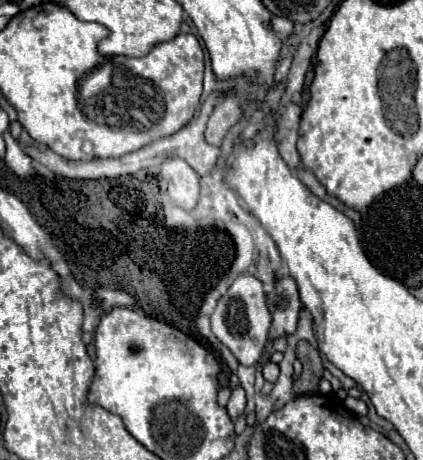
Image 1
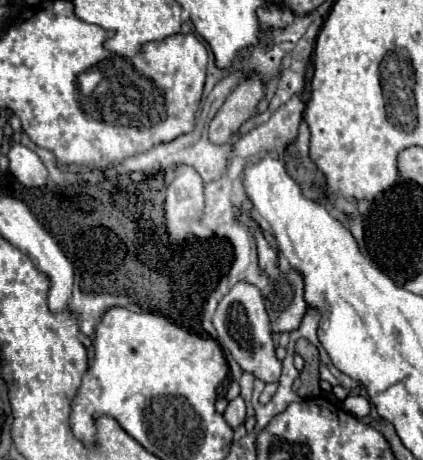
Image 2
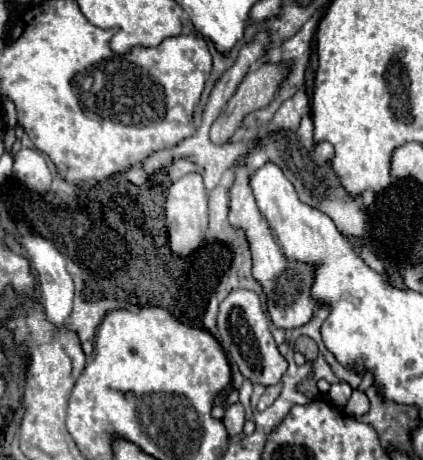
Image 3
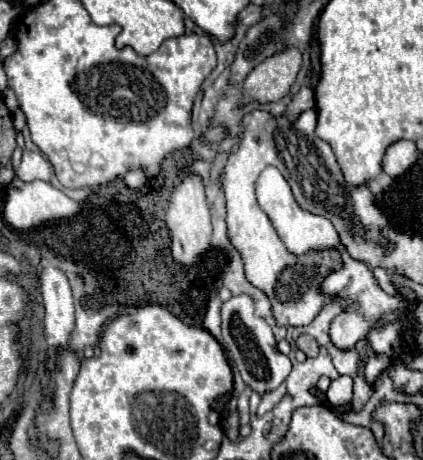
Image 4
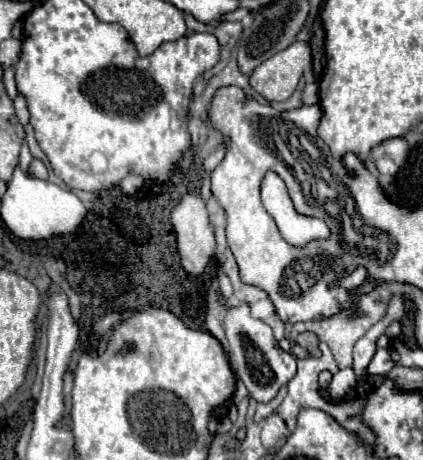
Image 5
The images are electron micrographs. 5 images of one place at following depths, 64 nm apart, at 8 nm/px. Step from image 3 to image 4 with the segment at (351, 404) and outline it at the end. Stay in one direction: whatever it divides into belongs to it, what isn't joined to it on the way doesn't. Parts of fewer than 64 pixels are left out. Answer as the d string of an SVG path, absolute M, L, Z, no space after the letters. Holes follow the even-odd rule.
M364 364L358 368L358 376L354 378L354 398L352 398L352 410L360 410L364 402L372 396L372 386L364 380Z

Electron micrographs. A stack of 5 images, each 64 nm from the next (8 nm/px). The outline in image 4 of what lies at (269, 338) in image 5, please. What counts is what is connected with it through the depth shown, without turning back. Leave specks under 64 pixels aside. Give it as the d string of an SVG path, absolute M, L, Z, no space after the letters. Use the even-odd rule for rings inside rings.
M246 294L232 296L228 302L222 304L222 338L228 360L236 366L246 386L250 386L260 396L276 390L292 372L290 358L276 348L272 328L266 324L266 320L254 316L254 302Z

